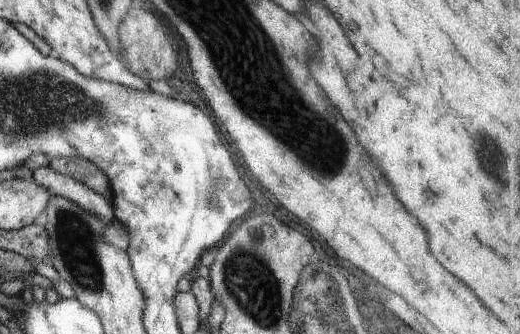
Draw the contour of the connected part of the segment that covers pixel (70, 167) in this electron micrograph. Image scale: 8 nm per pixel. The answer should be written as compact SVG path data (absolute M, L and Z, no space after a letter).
M55 157L50 158L48 166L52 166L56 172L66 174L82 184L92 188L94 192L102 194L104 198L110 198L110 188L107 177L102 170L88 160L79 157Z

